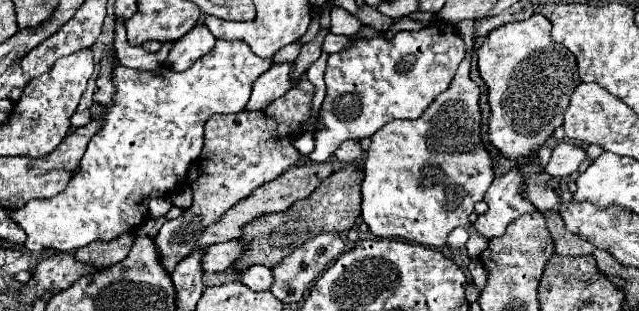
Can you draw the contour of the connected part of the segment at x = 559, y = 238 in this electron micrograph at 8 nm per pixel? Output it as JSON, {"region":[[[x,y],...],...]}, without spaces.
{"region":[[[547,211],[543,215],[555,242],[557,254],[561,256],[585,256],[591,255],[596,249],[588,241],[570,233],[558,212]]]}

